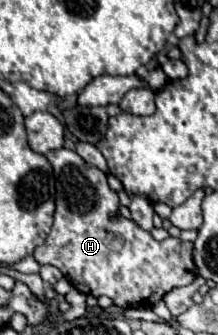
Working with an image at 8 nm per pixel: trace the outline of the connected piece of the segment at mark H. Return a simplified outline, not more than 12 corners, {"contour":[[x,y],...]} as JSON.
{"contour":[[71,149],[37,263],[85,295],[153,307],[195,279],[193,243],[111,217],[107,175]]}

